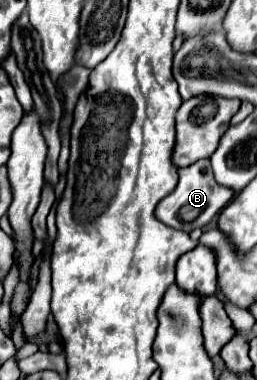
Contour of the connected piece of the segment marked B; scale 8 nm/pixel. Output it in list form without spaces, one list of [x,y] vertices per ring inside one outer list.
[[[200,159],[184,169],[178,169],[178,175],[180,175],[180,181],[176,189],[172,191],[172,195],[162,199],[160,205],[156,207],[156,217],[174,229],[182,229],[190,233],[196,227],[206,227],[214,219],[214,215],[220,213],[228,205],[228,201],[234,197],[232,189],[216,183],[212,175],[210,159]]]

